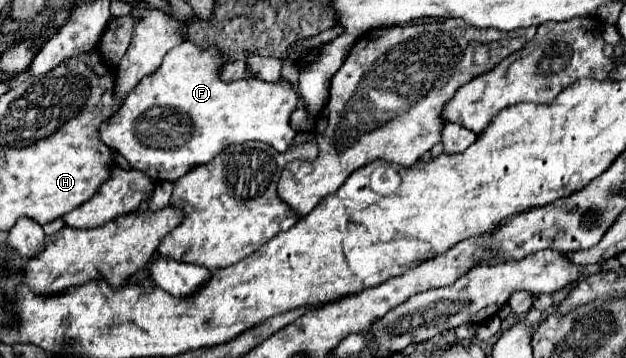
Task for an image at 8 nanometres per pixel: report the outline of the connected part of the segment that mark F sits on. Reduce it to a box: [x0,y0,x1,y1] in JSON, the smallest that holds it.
[100,42,298,182]

